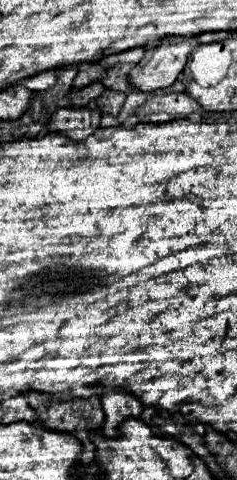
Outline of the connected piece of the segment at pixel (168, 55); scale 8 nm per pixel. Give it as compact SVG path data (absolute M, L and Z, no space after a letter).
M165 37L165 41L159 41L155 47L147 47L145 57L129 73L131 85L139 91L169 87L197 45L199 37Z

